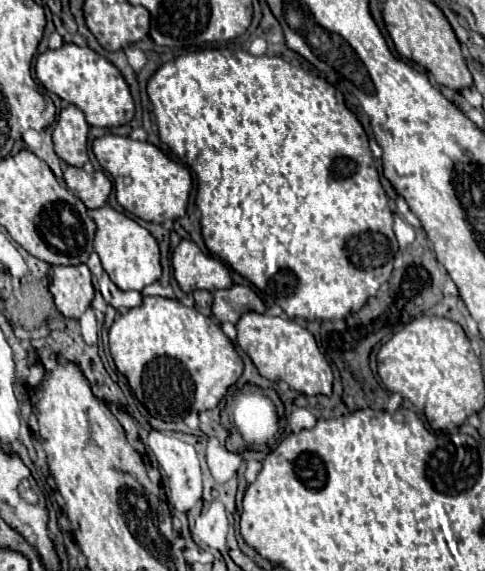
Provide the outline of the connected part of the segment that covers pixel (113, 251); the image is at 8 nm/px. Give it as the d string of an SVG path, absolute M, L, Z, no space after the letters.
M104 205L100 209L90 209L88 215L96 221L98 231L94 239L94 251L100 255L102 267L110 275L110 279L124 291L134 289L142 291L144 287L152 285L160 279L162 267L160 267L160 247L158 241L152 237L148 229L138 225L134 219L126 217L124 213Z

